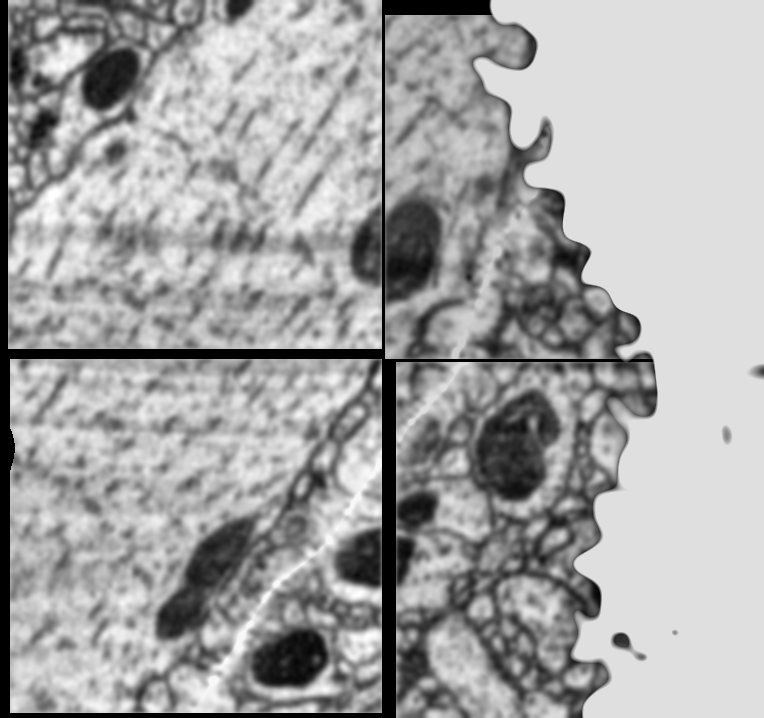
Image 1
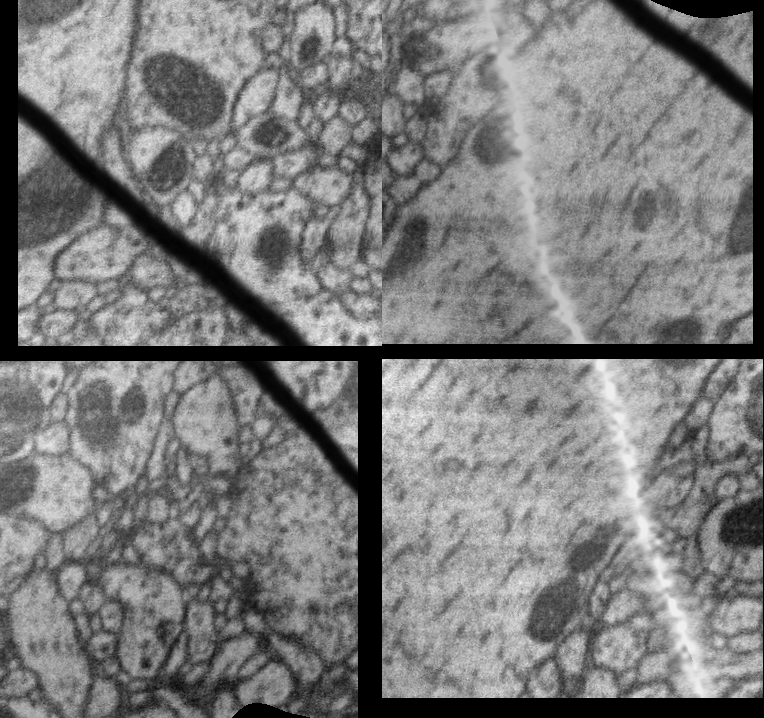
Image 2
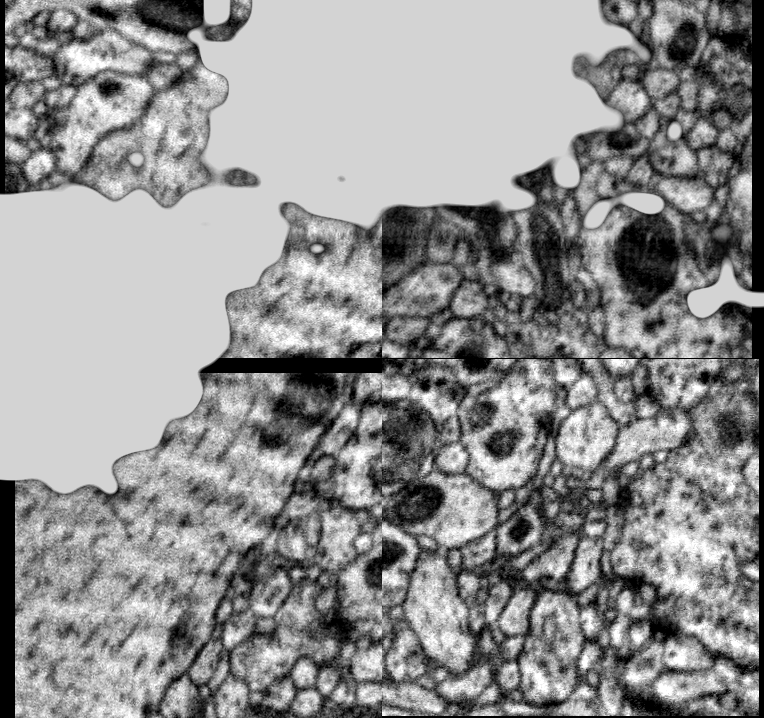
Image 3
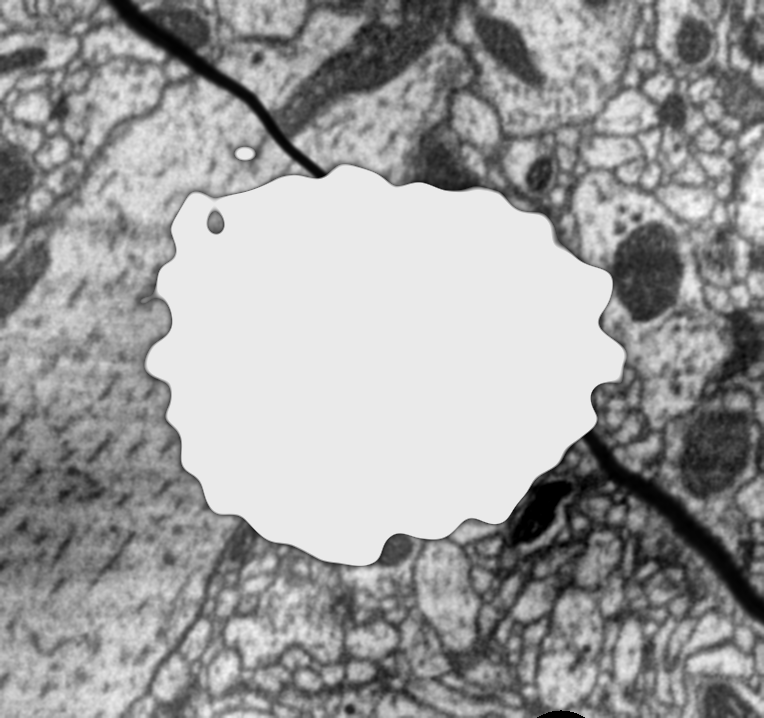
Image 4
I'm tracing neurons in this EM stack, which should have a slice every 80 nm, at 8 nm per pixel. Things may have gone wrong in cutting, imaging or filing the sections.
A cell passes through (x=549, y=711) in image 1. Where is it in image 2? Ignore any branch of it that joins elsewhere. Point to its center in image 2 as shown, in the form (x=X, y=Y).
(x=105, y=697)

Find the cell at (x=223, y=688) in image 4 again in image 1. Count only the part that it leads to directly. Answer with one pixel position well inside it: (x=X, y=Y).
(x=216, y=706)

